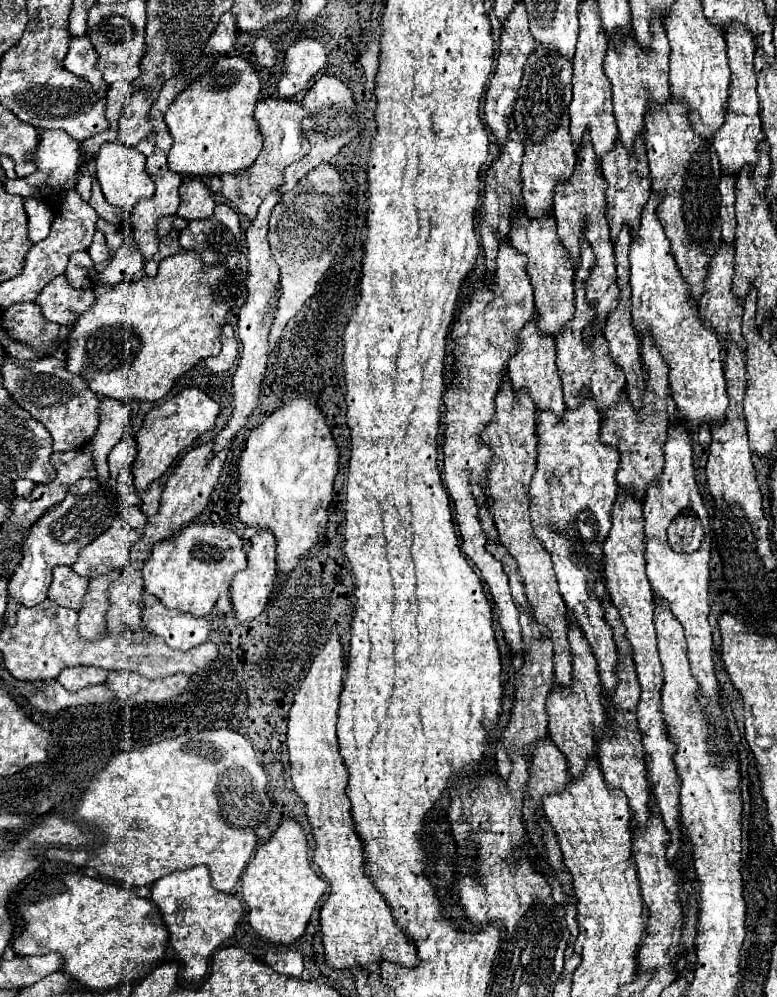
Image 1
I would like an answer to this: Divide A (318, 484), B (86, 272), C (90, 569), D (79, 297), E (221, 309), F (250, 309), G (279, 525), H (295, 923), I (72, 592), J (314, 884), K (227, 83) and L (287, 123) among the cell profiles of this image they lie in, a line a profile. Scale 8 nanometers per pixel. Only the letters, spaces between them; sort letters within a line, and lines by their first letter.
A G
B
C
D
E
F
H J
I
K
L

